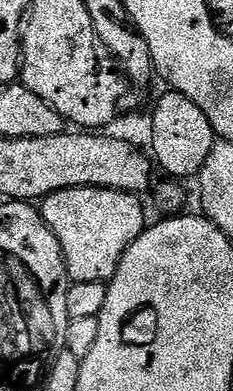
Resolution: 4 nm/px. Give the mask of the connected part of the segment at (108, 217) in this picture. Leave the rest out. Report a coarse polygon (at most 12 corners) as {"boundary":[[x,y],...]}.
{"boundary":[[63,189],[40,214],[73,282],[112,280],[146,228],[121,189]]}

